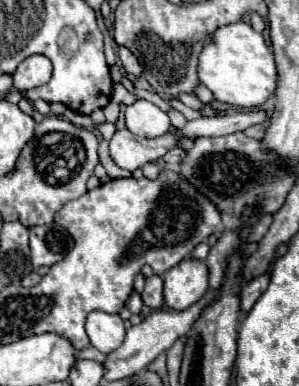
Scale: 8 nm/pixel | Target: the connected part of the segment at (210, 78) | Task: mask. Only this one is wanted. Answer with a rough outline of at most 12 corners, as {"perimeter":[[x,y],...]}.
{"perimeter":[[251,24],[217,28],[197,64],[217,102],[259,108],[275,92],[271,48]]}

